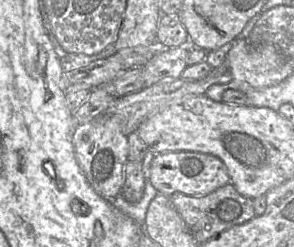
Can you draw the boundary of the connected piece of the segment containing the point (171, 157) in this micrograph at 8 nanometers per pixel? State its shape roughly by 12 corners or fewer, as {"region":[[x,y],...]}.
{"region":[[191,151],[154,155],[158,193],[202,197],[228,184],[226,165]]}

